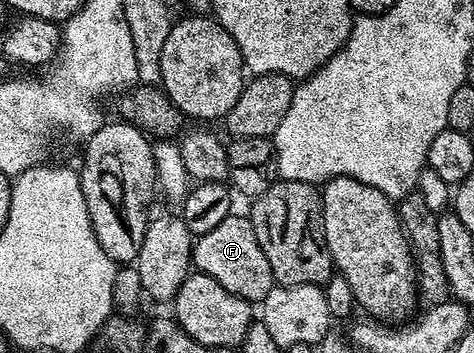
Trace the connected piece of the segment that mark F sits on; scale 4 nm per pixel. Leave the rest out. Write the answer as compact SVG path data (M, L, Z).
M239 212L225 216L217 228L194 239L191 261L198 273L213 276L221 288L252 304L262 303L263 298L269 296L272 286L276 285L269 260L265 260L265 252L261 252L261 244L257 244L257 232L253 232L250 217L243 215L242 218Z

